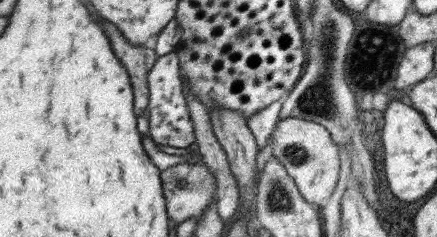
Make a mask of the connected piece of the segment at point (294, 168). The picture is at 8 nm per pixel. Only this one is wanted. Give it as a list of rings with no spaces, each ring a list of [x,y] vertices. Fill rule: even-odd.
[[[283,117],[275,123],[275,127],[270,135],[270,139],[274,145],[272,147],[272,157],[284,167],[286,173],[293,179],[297,191],[302,196],[302,199],[304,199],[304,202],[308,202],[317,207],[324,199],[329,198],[334,191],[334,186],[338,179],[338,171],[340,171],[338,168],[339,157],[337,155],[337,147],[330,141],[330,133],[319,123],[298,118]]]

